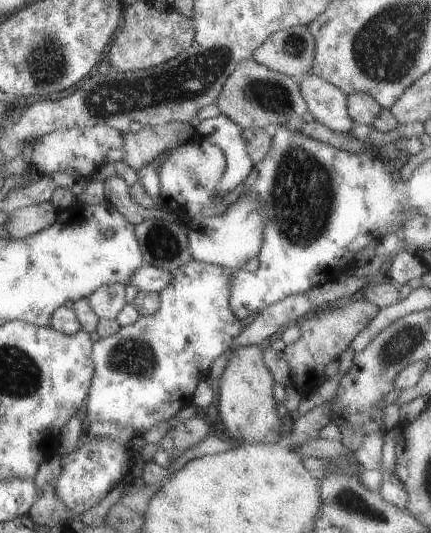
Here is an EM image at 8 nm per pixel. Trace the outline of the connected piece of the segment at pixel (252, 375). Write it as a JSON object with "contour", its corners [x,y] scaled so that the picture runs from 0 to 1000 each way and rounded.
{"contour":[[[596,647],[548,651],[515,700],[506,707],[501,771],[515,794],[520,818],[571,831],[640,831],[650,812],[650,782],[640,779],[640,760],[631,749],[633,707],[622,689],[608,681],[608,655]]]}

